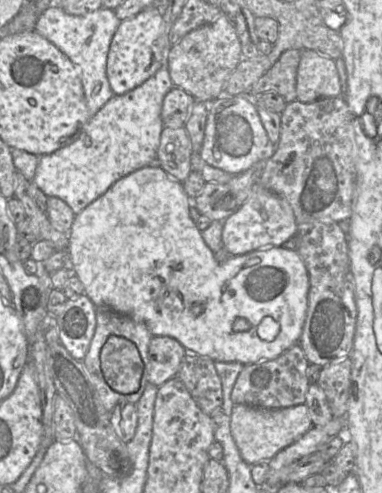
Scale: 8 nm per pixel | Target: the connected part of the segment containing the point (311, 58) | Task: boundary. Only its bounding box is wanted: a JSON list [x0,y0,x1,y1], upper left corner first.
[296,50,342,103]

